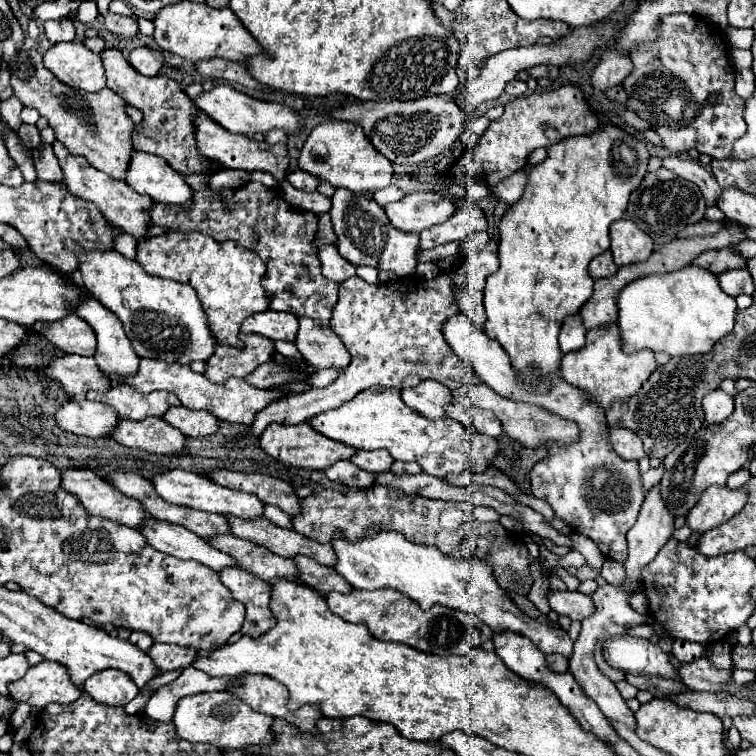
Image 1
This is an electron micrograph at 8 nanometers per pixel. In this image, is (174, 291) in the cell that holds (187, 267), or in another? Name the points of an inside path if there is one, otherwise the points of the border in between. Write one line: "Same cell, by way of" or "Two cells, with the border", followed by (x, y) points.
Two cells, with the border (135, 260), (143, 266), (145, 272), (153, 276), (192, 286), (197, 291), (200, 307), (203, 307), (208, 327), (217, 342)

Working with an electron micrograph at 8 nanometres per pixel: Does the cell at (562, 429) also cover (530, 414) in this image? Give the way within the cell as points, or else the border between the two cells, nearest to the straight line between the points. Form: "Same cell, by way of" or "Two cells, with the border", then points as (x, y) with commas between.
Same cell, by way of (546, 419)

